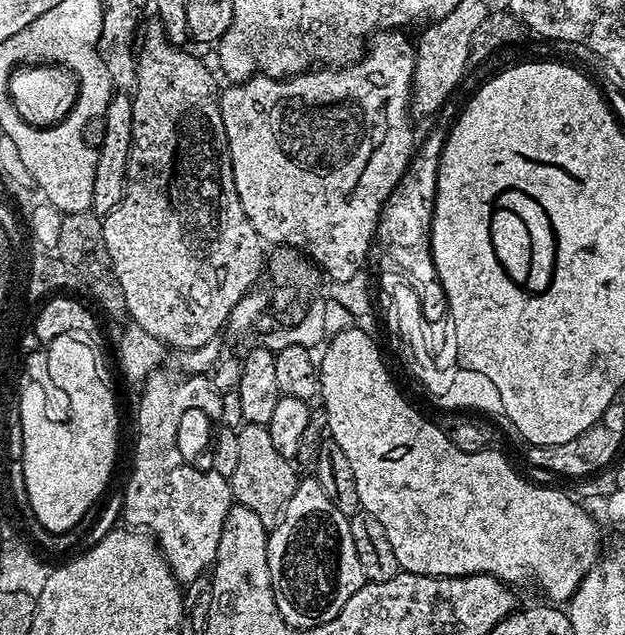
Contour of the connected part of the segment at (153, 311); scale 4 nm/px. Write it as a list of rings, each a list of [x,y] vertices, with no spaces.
[[[158,31],[151,32],[147,37],[142,37],[141,43],[137,48],[137,63],[135,66],[135,72],[133,75],[133,81],[135,81],[135,92],[131,96],[131,105],[133,106],[133,142],[131,143],[131,149],[129,150],[129,166],[127,167],[127,185],[125,186],[125,194],[121,198],[121,202],[115,207],[109,215],[102,217],[103,221],[103,233],[105,234],[105,250],[109,250],[109,258],[112,264],[115,265],[115,277],[117,282],[121,286],[121,294],[125,294],[125,306],[127,307],[127,316],[130,323],[141,326],[141,330],[145,330],[149,334],[153,334],[153,338],[157,338],[164,346],[170,346],[171,344],[178,350],[190,350],[197,346],[205,346],[205,342],[216,339],[220,334],[219,331],[224,331],[229,314],[233,310],[233,306],[237,306],[237,302],[241,302],[241,298],[246,292],[252,291],[256,287],[255,279],[260,275],[261,277],[265,272],[265,244],[264,241],[259,239],[257,230],[253,230],[253,226],[249,222],[249,218],[245,214],[245,206],[241,206],[241,198],[237,198],[237,186],[233,182],[233,166],[231,165],[231,159],[229,158],[229,146],[227,145],[227,139],[225,138],[225,122],[221,122],[221,110],[219,109],[219,98],[217,95],[217,87],[215,88],[215,80],[211,77],[211,72],[194,56],[191,52],[186,52],[186,47],[172,44],[166,36],[160,34]]]

